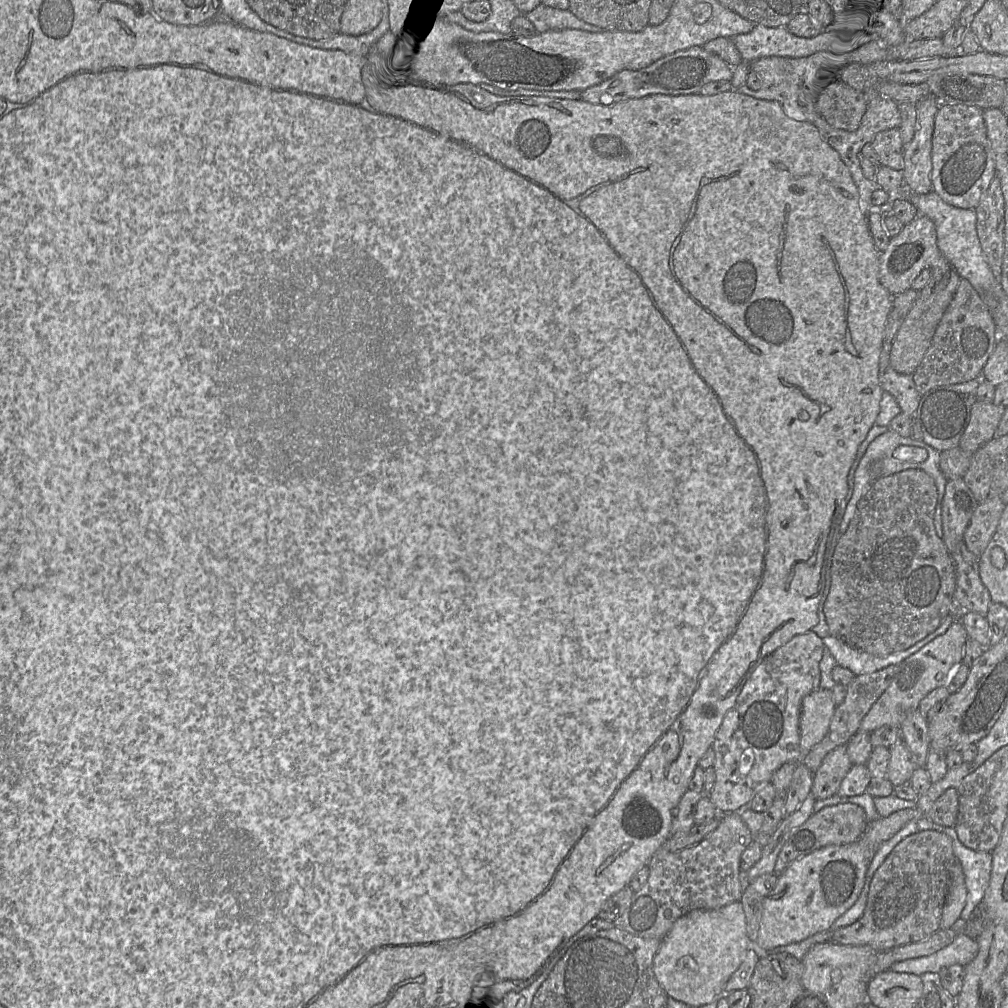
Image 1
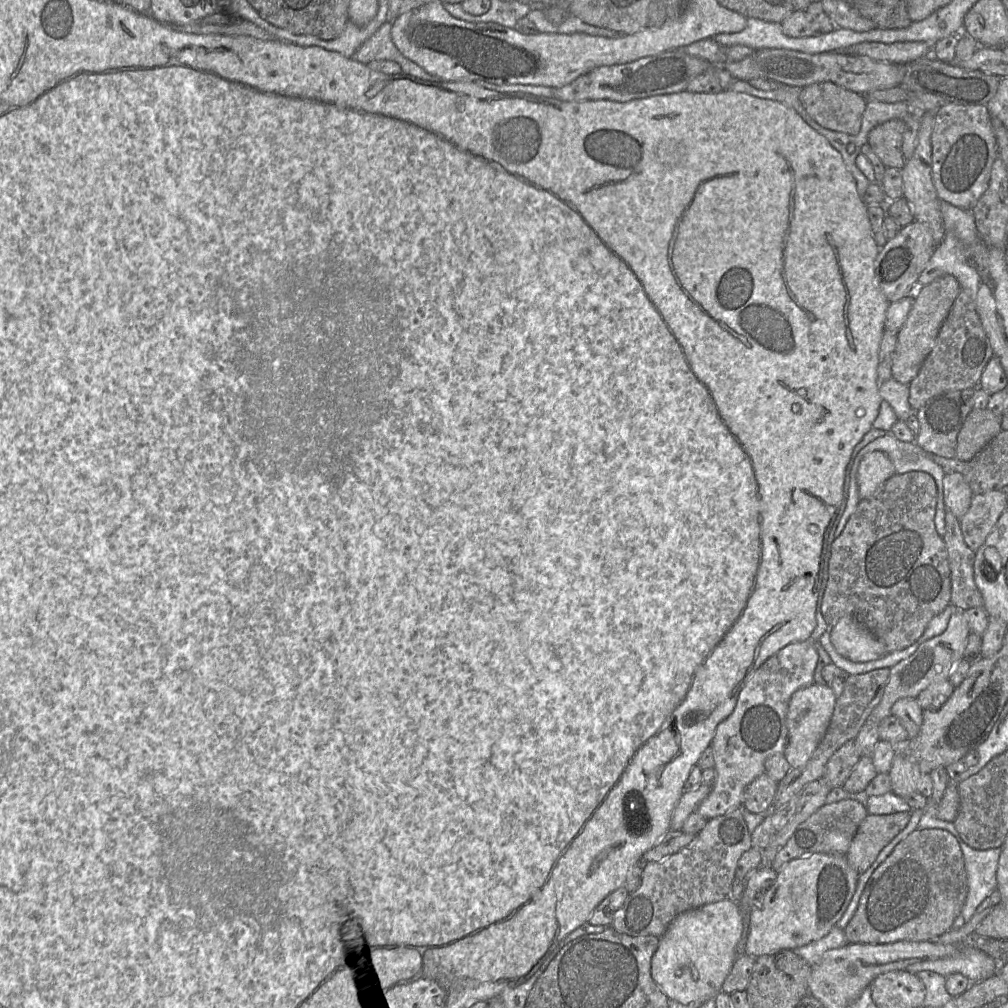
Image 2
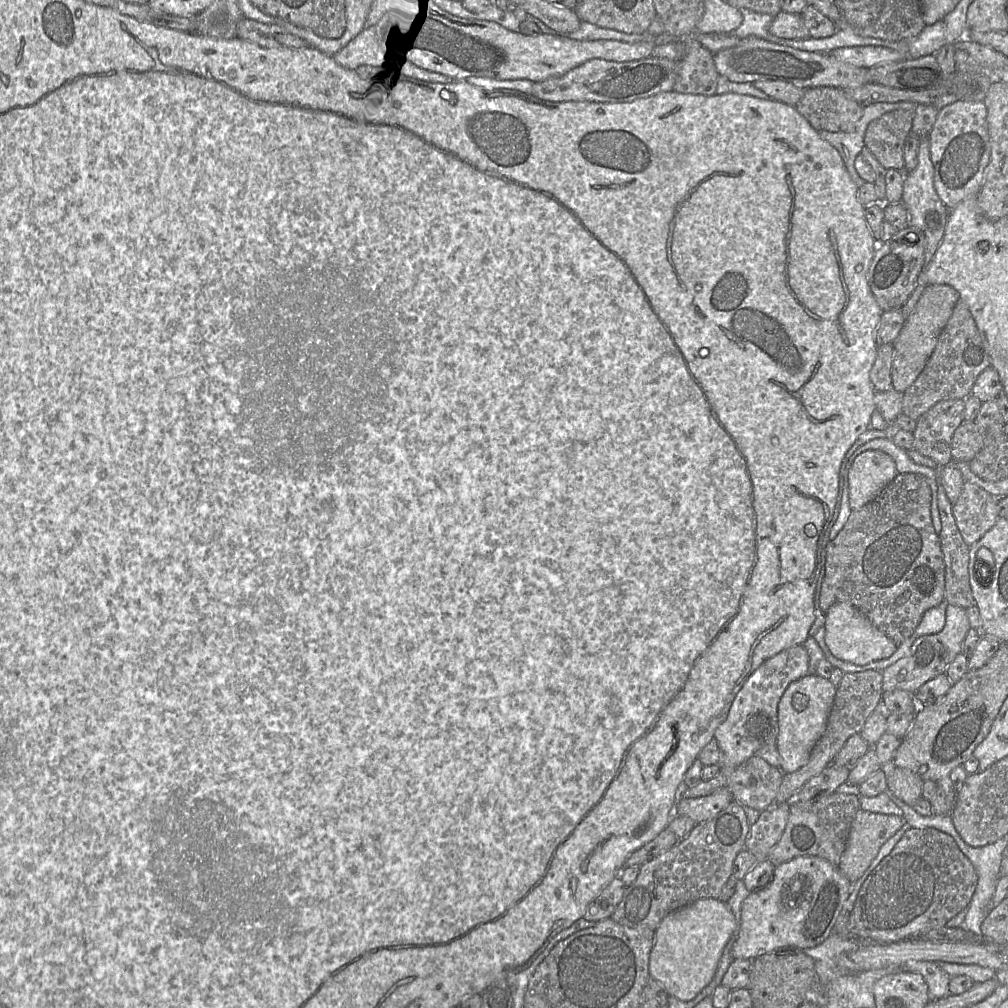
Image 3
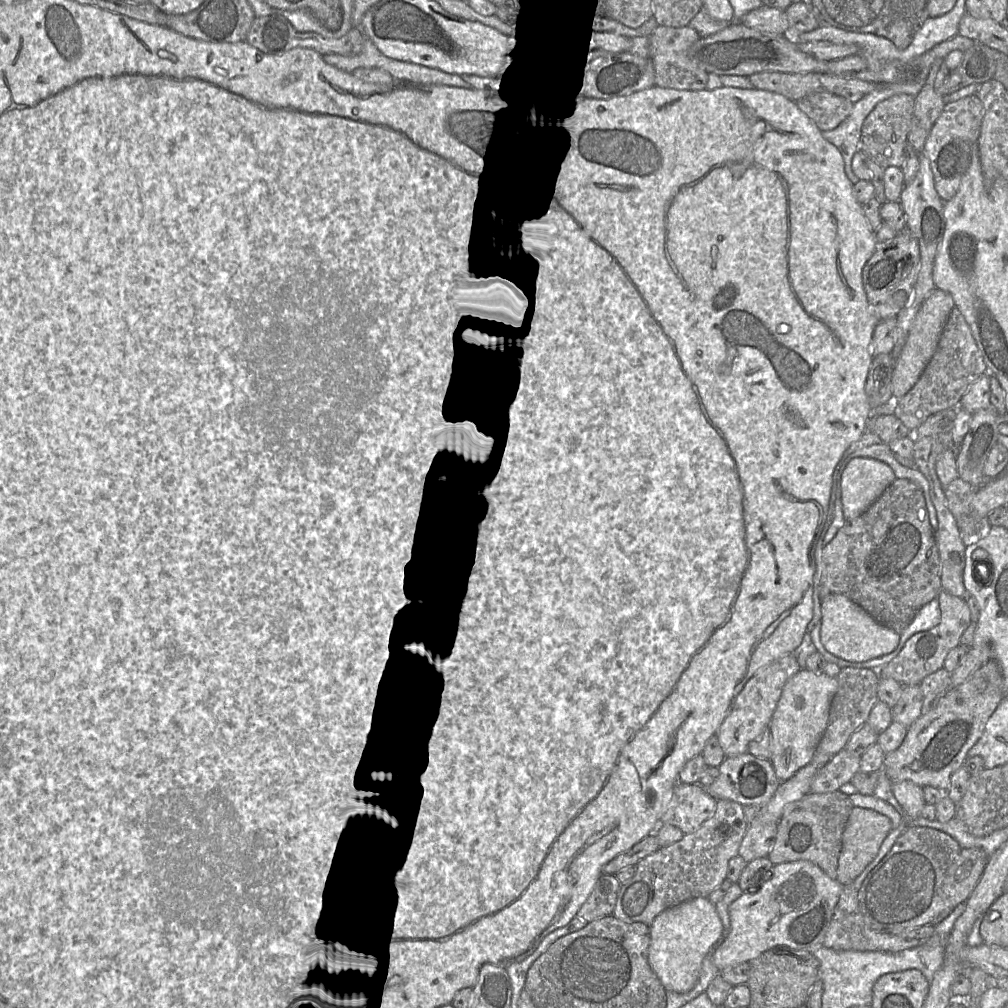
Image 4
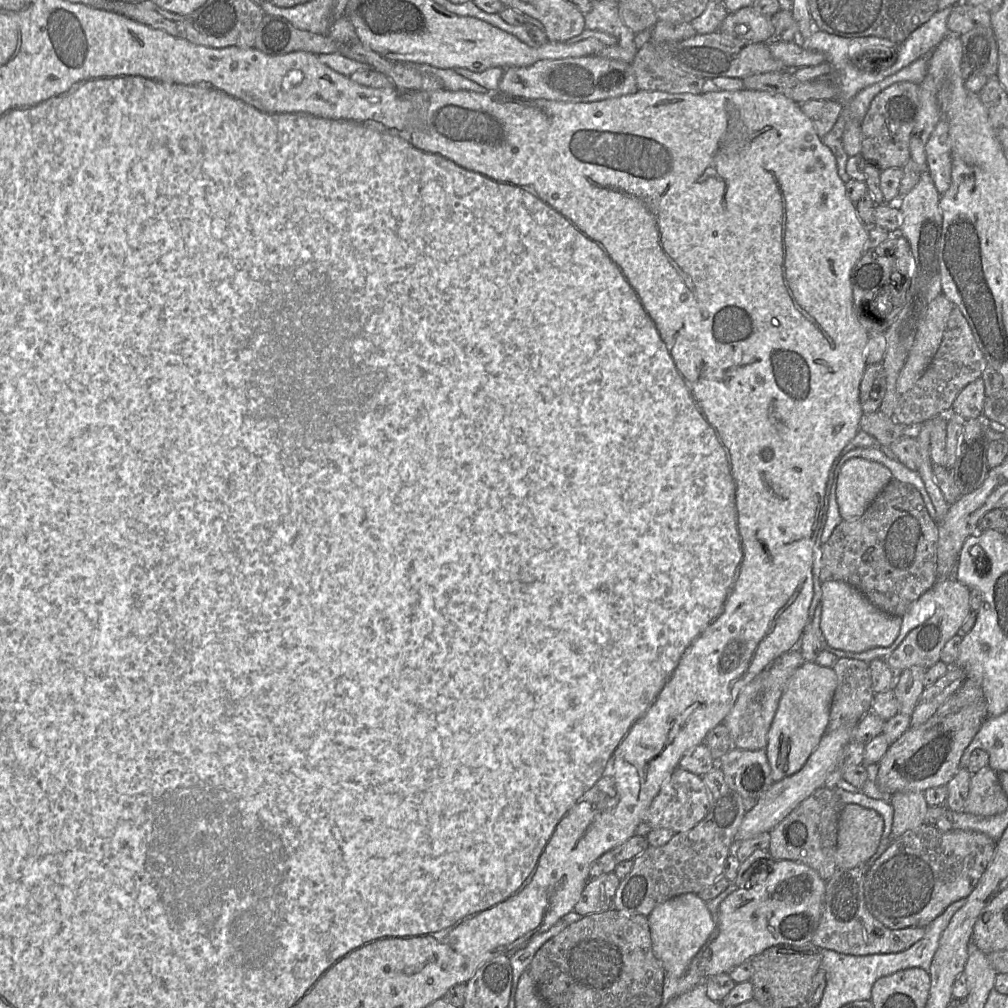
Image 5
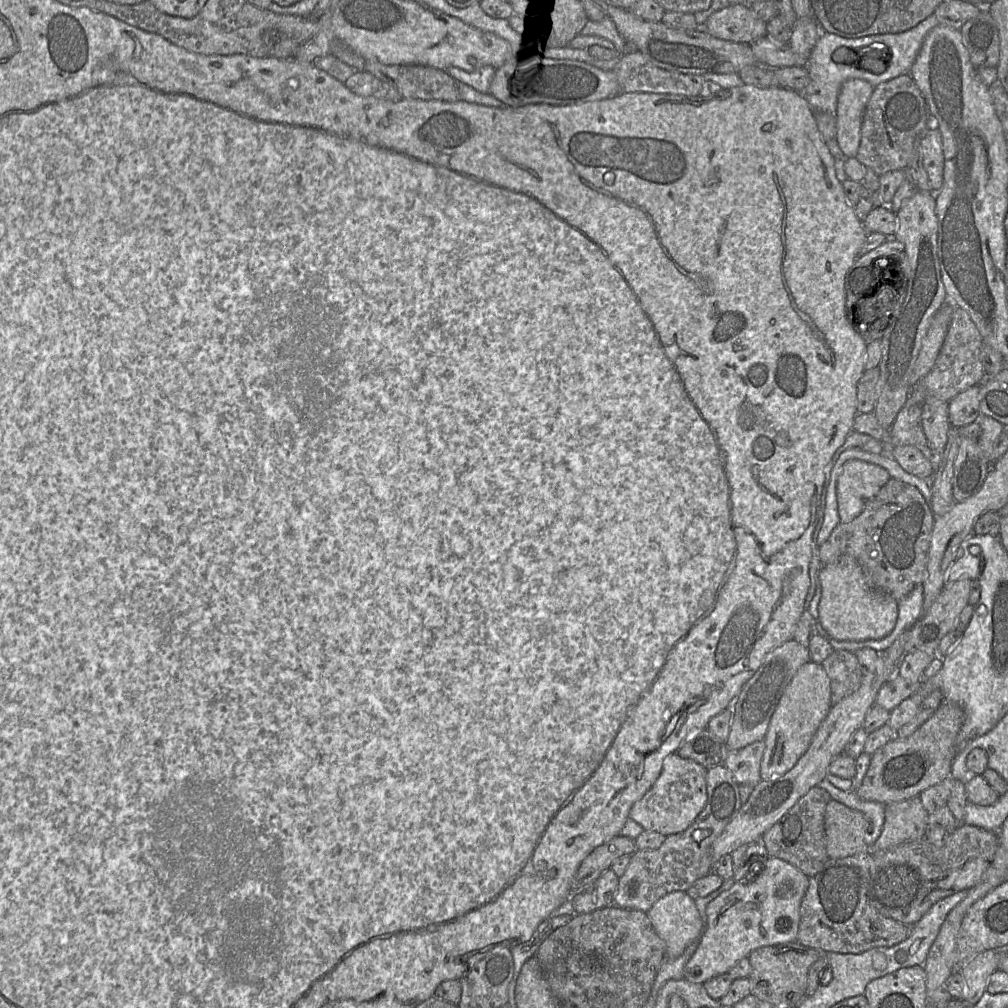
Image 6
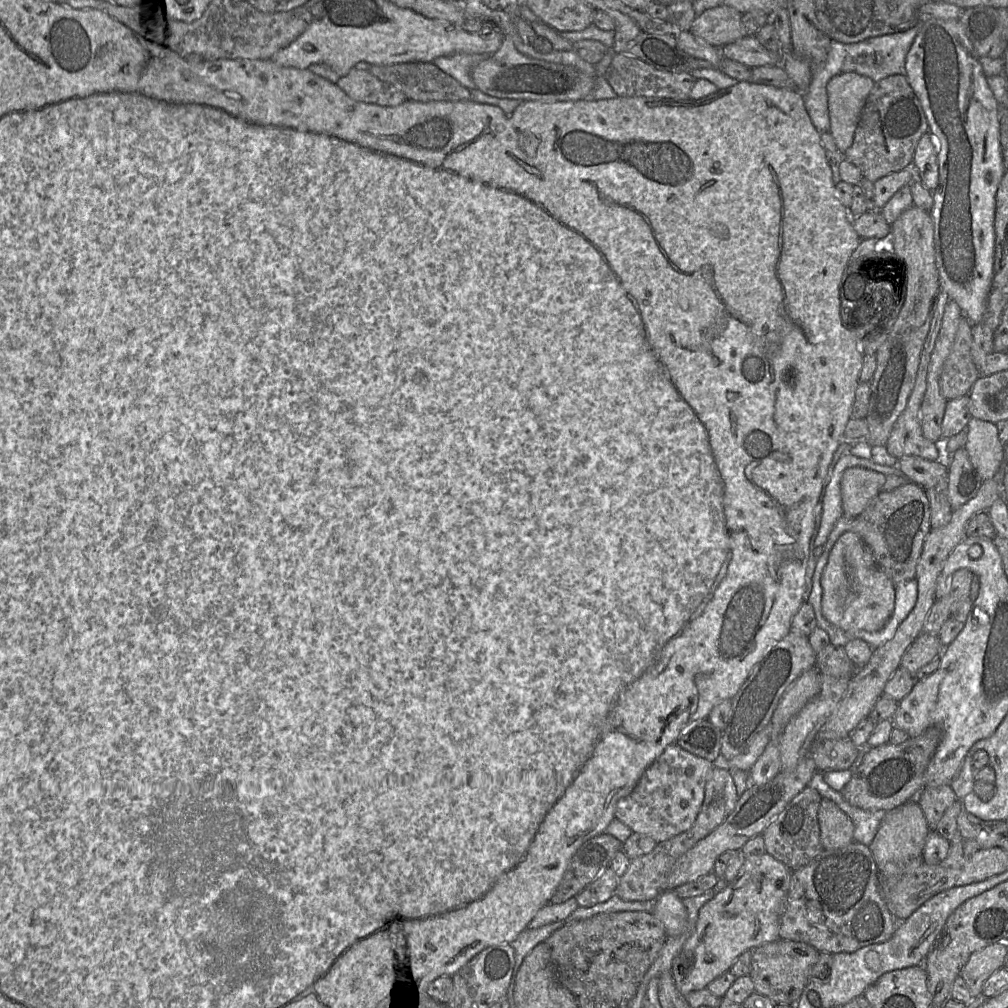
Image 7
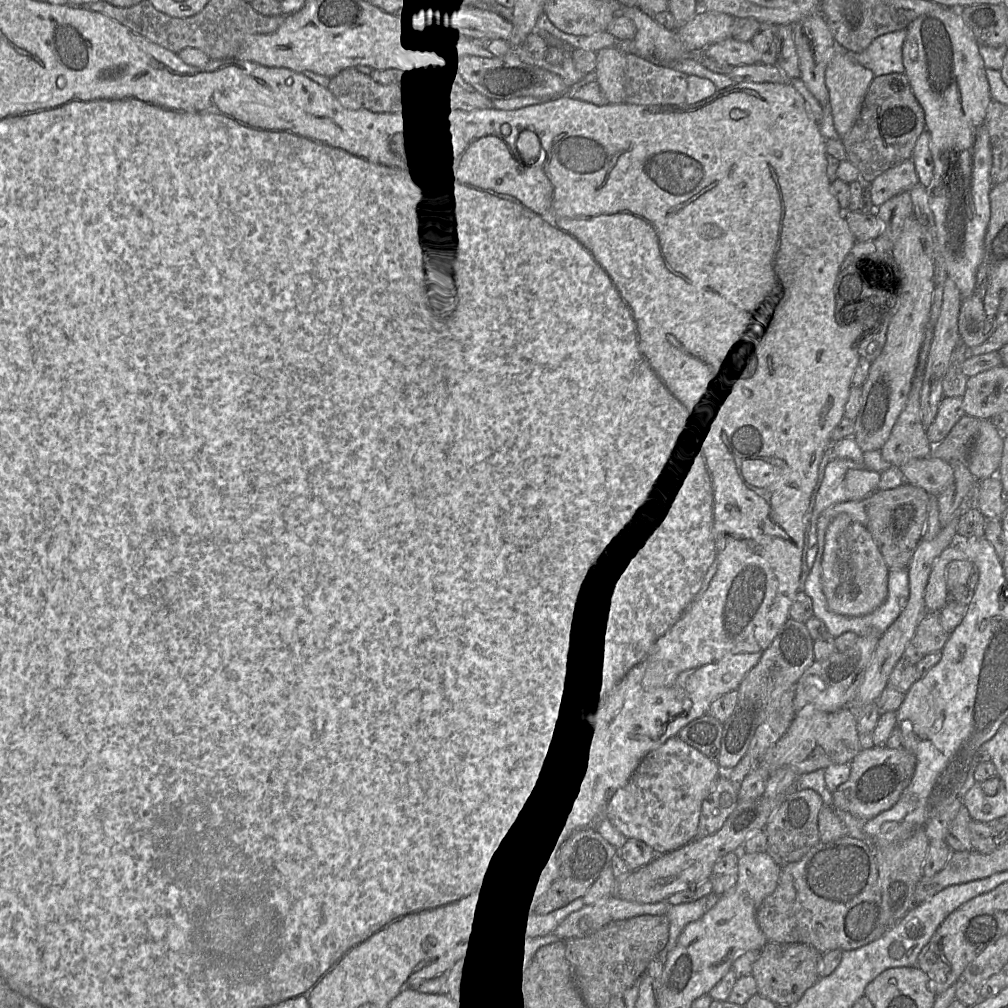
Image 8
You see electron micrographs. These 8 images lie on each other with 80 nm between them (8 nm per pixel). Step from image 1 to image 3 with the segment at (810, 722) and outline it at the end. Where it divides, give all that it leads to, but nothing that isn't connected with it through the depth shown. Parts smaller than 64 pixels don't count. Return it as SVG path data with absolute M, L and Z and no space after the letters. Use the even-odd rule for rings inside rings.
M806 675L791 682L778 704L778 734L776 747L781 757L780 770L792 773L806 765L816 743L826 730L837 686L818 675Z

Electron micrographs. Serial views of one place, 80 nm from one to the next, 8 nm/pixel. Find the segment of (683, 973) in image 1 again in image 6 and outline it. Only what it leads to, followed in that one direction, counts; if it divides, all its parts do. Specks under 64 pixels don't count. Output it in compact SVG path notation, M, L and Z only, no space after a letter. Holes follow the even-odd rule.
M686 891L671 892L653 904L648 917L666 945L666 957L681 956L704 931L704 923L695 900Z

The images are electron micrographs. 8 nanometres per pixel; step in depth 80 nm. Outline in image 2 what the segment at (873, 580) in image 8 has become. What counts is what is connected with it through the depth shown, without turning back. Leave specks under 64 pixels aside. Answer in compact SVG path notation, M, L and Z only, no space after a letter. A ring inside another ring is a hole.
M852 615L841 617L830 626L830 640L841 656L853 662L868 662L889 653L884 644Z

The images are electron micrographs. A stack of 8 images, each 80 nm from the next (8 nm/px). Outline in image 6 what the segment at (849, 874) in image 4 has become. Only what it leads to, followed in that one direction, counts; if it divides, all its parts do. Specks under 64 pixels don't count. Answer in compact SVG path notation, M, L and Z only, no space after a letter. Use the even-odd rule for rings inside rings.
M830 800L824 815L826 850L831 859L873 851L865 842L870 823L860 811Z

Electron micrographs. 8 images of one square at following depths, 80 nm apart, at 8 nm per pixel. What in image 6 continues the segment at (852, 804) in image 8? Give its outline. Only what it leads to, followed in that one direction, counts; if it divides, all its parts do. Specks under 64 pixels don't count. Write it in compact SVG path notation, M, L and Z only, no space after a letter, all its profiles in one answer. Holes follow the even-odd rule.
M943 701L936 712L926 720L912 735L893 738L871 755L869 768L855 794L863 800L888 805L919 796L925 789L943 783L951 778L951 767L958 752L957 737L965 719L964 710L956 703Z

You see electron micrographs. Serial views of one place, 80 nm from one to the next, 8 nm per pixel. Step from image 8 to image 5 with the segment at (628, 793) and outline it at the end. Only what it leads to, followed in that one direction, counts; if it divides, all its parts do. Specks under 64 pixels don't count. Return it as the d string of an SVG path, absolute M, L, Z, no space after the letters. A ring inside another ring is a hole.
M677 767L647 809L645 823L651 828L685 832L698 824L707 815L709 808L710 795L702 777Z

